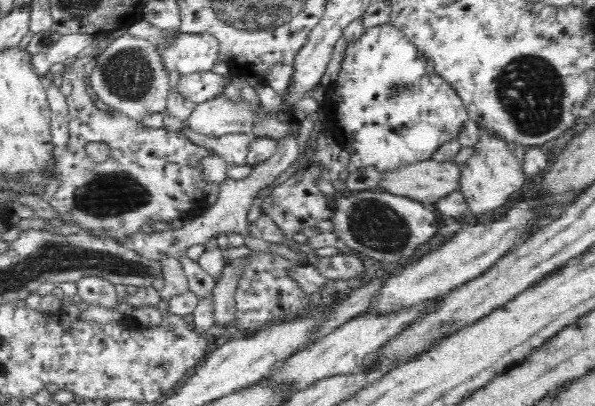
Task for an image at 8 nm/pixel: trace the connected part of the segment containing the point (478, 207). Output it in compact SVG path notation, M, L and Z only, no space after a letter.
M480 129L479 141L473 145L478 151L473 154L473 158L467 162L465 170L461 172L460 192L465 197L471 214L487 214L493 212L501 206L505 206L517 190L525 184L527 177L524 175L522 162L518 161L511 146L507 145L503 139L487 133L485 129Z

